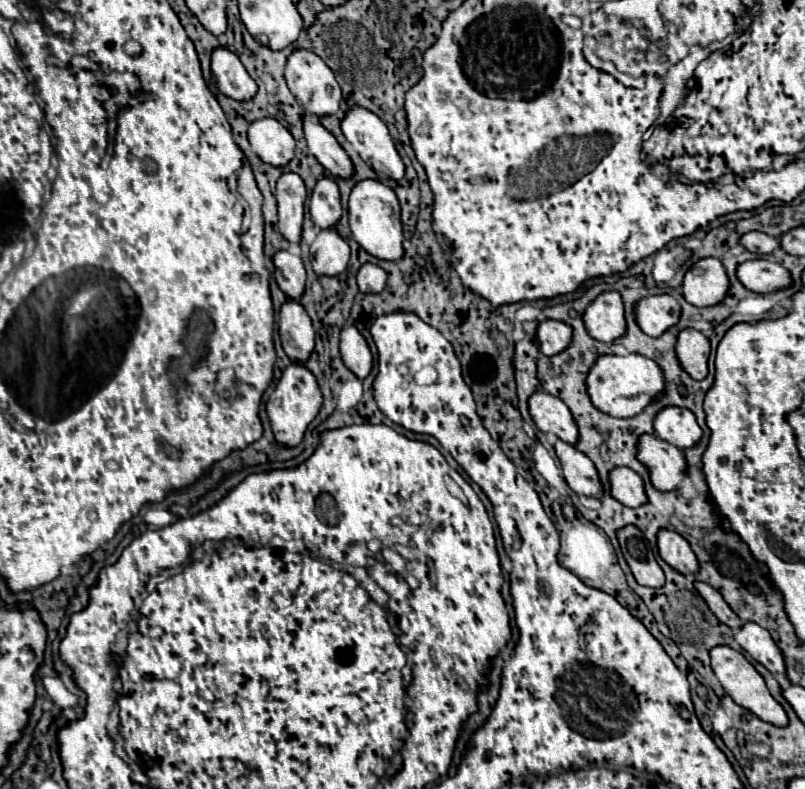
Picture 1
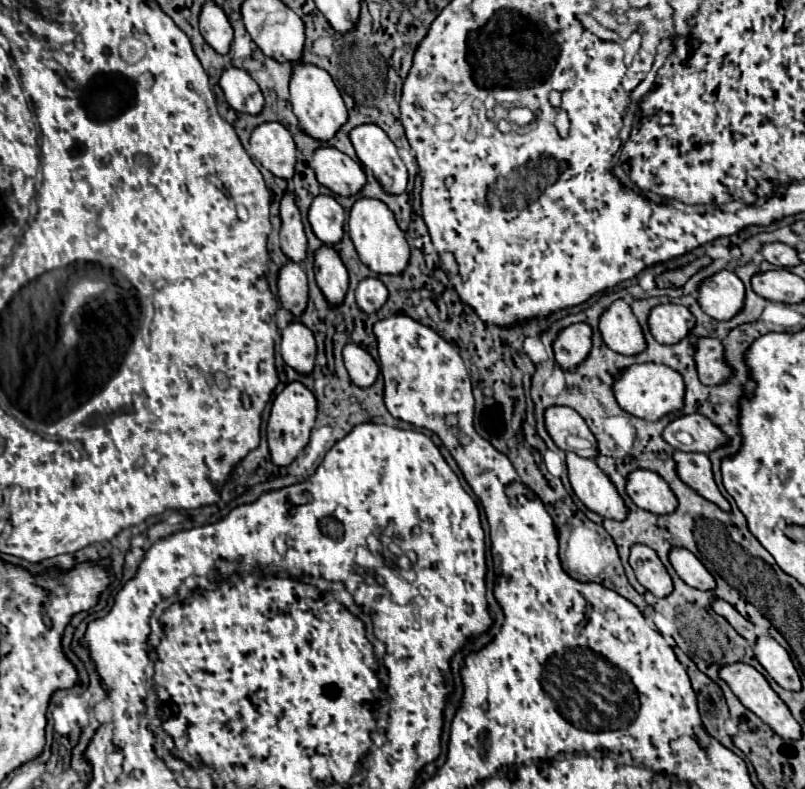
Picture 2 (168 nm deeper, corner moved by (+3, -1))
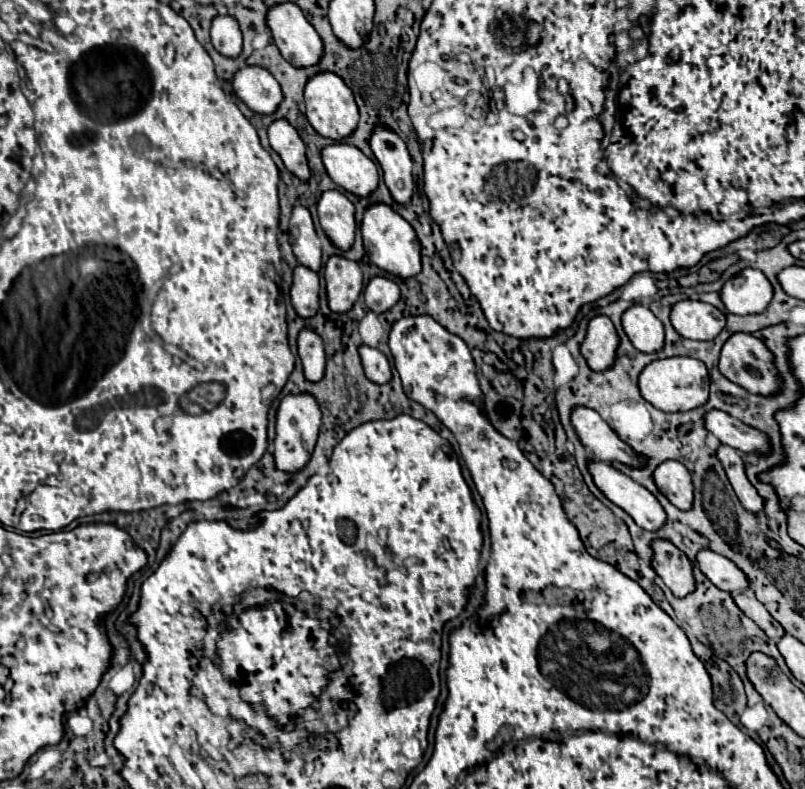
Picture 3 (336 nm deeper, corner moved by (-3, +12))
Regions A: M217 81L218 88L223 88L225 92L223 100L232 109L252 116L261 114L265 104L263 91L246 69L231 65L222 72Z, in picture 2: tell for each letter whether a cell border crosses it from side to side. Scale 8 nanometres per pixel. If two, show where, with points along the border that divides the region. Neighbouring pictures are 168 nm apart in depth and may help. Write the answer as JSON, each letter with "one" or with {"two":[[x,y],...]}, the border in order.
{"A":"one"}

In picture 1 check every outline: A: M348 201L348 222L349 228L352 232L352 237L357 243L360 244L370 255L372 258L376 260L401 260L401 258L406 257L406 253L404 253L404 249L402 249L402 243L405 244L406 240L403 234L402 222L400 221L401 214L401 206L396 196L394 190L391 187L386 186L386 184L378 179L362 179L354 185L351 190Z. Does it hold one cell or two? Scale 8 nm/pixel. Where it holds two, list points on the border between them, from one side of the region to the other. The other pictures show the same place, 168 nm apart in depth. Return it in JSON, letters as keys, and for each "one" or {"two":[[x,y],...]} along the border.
{"A":"one"}

